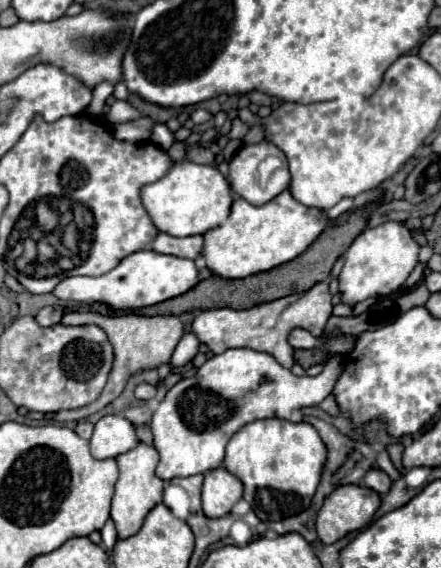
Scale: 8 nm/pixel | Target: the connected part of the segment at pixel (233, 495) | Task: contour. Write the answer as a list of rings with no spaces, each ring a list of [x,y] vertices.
[[[213,469],[205,473],[203,481],[203,511],[207,517],[223,517],[229,515],[233,505],[243,495],[243,483],[231,475],[227,469]]]

